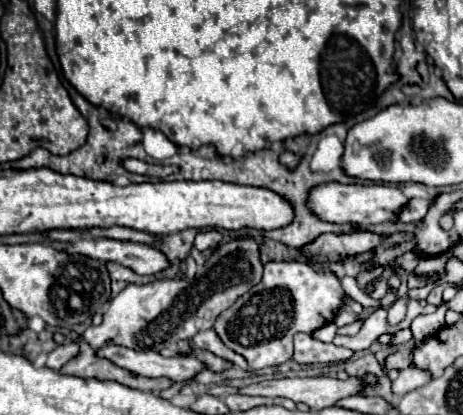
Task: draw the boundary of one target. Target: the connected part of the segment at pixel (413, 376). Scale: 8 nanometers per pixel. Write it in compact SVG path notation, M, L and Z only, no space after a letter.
M412 365L412 367L404 369L404 371L400 371L398 379L392 383L392 393L394 393L394 395L406 395L406 393L410 393L410 391L422 387L428 379L430 379L428 373L416 369L416 367Z

